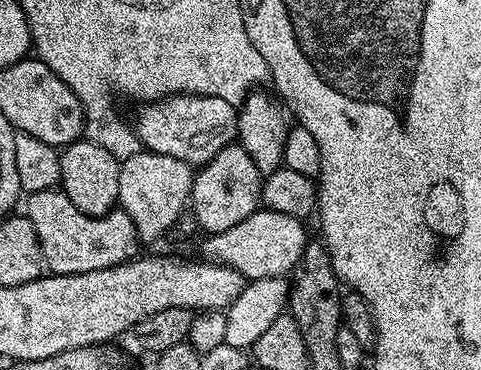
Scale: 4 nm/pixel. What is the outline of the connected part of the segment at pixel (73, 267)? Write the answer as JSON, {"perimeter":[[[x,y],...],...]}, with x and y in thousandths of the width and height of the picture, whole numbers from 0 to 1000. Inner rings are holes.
{"perimeter":[[[127,511],[67,516],[54,530],[56,595],[77,619],[77,651],[85,662],[96,730],[110,743],[193,738],[202,727],[241,722],[291,686],[293,649],[268,576],[254,565],[222,581],[179,581],[143,543]]]}

